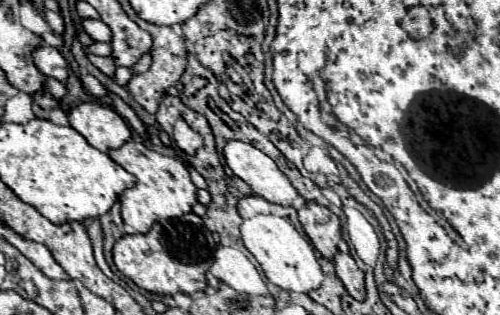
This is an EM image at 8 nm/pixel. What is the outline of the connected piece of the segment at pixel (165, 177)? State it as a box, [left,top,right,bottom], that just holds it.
[108,140,196,232]

